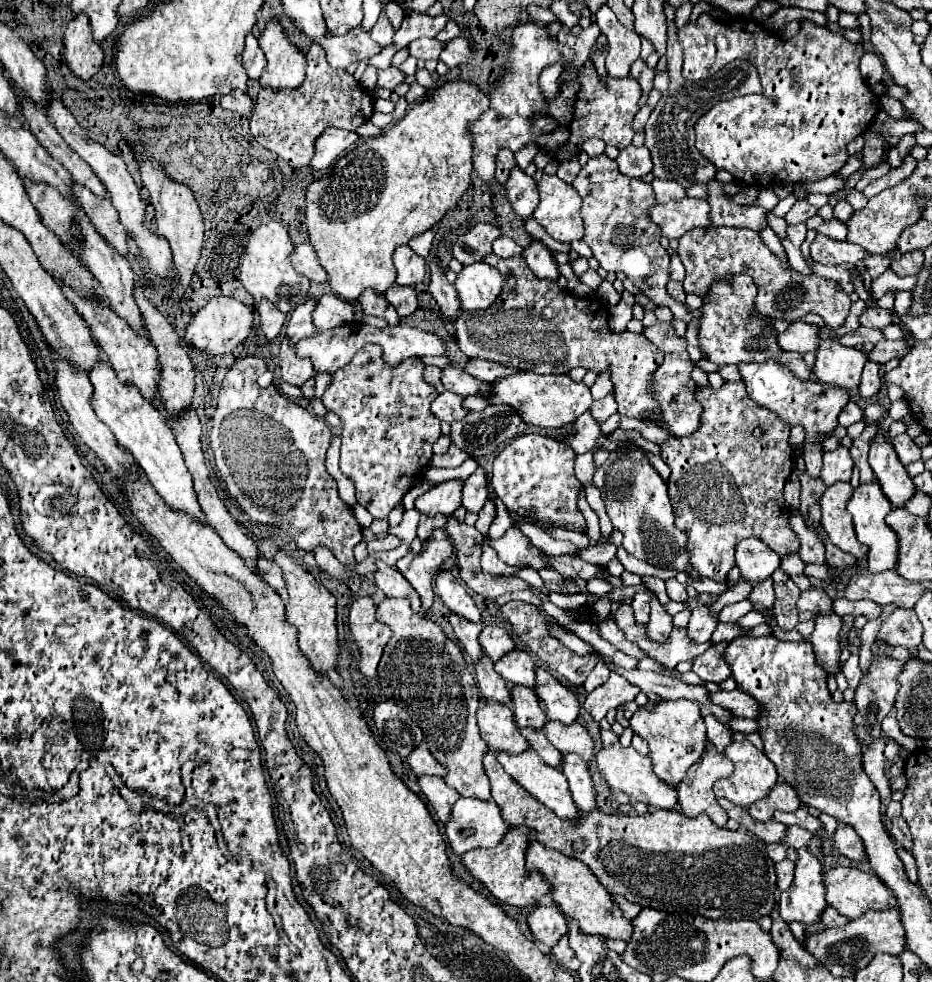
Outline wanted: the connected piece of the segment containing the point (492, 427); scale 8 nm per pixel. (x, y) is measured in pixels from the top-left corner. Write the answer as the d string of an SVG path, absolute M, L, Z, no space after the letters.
M487 406L481 412L469 412L465 418L451 422L451 442L465 450L469 454L469 458L483 458L493 454L501 444L505 444L507 440L521 436L527 430L527 426L523 424L523 420L519 420L519 416L515 416L515 412L511 412L511 408L503 408L503 406Z

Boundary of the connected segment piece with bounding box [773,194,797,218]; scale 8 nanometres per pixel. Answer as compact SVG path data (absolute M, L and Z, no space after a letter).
M790 194L788 197L779 201L777 206L773 209L773 213L781 218L785 217L785 214L792 208L797 201L797 197L794 194Z

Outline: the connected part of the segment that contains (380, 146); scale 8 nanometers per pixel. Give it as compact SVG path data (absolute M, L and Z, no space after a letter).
M453 80L435 88L427 100L409 106L403 120L393 124L387 132L375 138L361 138L343 156L331 164L329 172L309 184L305 192L305 224L309 242L317 252L319 264L327 272L331 290L349 302L371 288L377 294L385 294L395 284L393 252L407 244L411 236L431 230L447 210L471 188L471 136L467 136L467 124L477 120L487 110L489 98L475 84Z

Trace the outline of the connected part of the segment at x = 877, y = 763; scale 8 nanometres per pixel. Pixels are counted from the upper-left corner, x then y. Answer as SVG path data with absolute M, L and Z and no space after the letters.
M881 736L877 740L873 740L865 752L863 752L863 766L865 766L865 772L867 776L871 778L871 782L875 784L875 788L879 790L881 794L881 814L883 814L883 822L887 822L887 816L885 816L885 808L887 804L891 802L891 788L889 788L889 780L885 776L885 756L883 756L883 748L887 744L887 738Z

